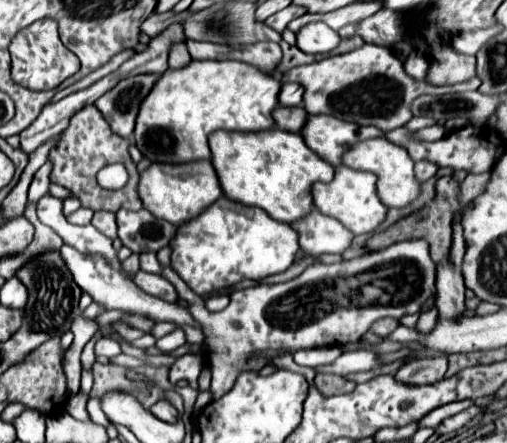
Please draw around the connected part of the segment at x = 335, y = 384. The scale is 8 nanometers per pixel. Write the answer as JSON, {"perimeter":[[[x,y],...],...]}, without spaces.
{"perimeter":[[[318,373],[316,379],[314,379],[316,387],[324,393],[324,395],[336,395],[336,393],[350,393],[356,383],[352,381],[346,381],[344,377],[340,375],[330,375],[330,373]]]}

